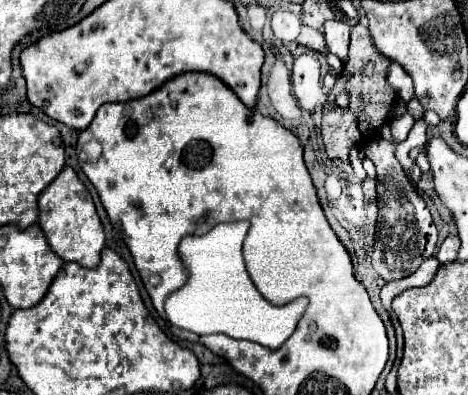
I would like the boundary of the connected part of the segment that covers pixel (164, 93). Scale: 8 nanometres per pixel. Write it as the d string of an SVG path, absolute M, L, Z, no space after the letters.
M181 73L181 77L173 77L173 81L147 97L129 103L105 103L95 113L91 125L81 131L77 147L83 147L78 156L81 169L97 189L111 223L121 231L149 297L155 273L181 273L181 285L187 281L187 270L181 259L177 259L177 247L185 235L241 219L251 221L251 231L245 239L245 257L247 251L287 249L285 239L291 239L293 251L333 253L333 271L353 273L351 257L327 223L317 199L303 163L299 137L275 119L261 115L257 107L249 109L211 73Z

